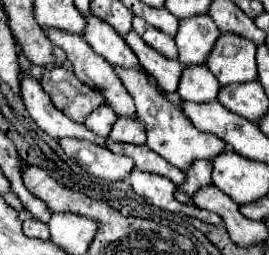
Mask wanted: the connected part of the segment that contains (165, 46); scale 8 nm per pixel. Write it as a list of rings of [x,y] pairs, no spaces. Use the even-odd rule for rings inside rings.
[[[134,16],[134,18],[132,18],[132,28],[140,34],[140,38],[142,38],[148,46],[156,48],[160,54],[164,54],[164,56],[168,56],[168,58],[172,58],[172,60],[178,58],[178,50],[176,50],[176,44],[174,44],[174,38],[172,38],[172,36],[168,36],[168,34],[160,32],[158,28],[146,24],[144,20],[140,20],[140,16]]]

